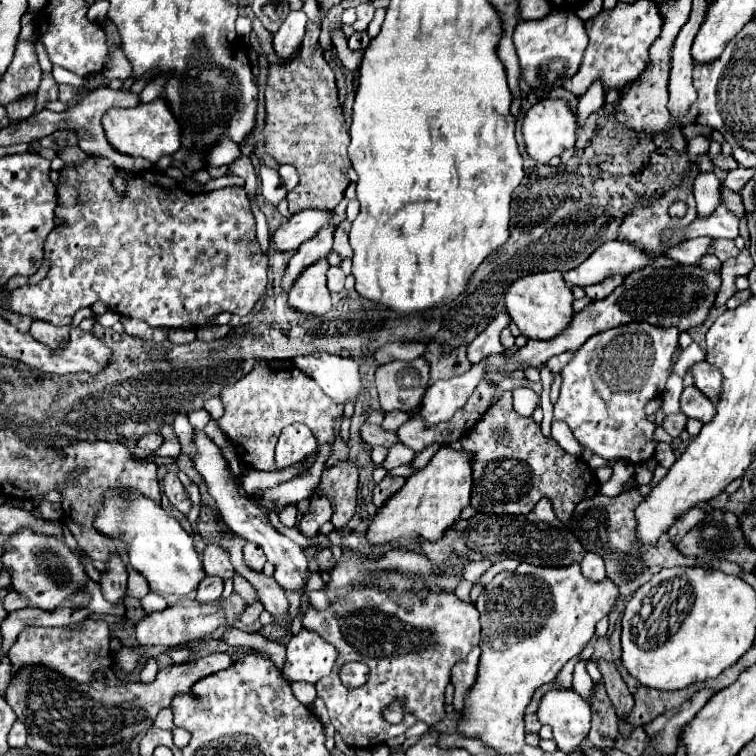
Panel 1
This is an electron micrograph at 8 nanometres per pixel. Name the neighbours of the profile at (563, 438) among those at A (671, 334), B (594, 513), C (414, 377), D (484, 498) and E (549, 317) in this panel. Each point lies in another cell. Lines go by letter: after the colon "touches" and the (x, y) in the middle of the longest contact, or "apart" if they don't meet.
A: touches (571, 431)
B: apart
C: apart
D: touches (564, 449)
E: apart

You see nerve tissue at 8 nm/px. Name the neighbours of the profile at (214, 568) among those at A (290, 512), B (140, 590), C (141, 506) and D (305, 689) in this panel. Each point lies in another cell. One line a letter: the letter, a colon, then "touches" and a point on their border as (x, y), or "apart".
A: apart
B: apart
C: touches (203, 565)
D: apart

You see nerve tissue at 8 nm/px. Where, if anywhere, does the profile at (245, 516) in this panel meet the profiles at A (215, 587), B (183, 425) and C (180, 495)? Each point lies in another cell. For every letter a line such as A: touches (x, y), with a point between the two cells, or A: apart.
A: apart
B: touches (195, 445)
C: apart

